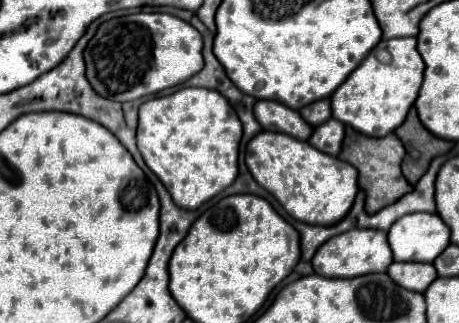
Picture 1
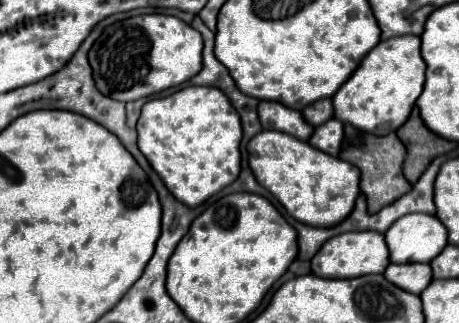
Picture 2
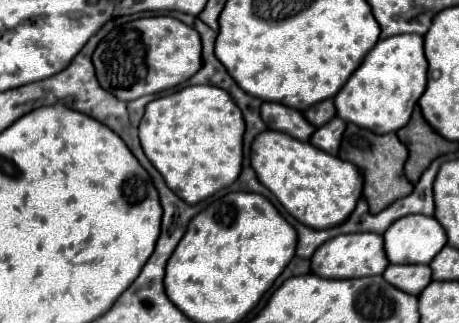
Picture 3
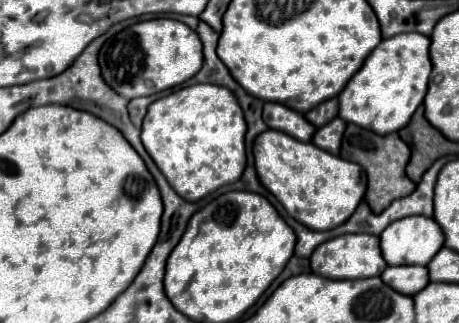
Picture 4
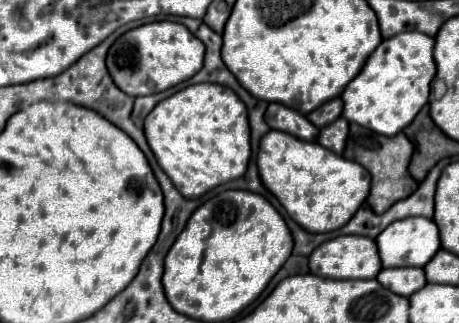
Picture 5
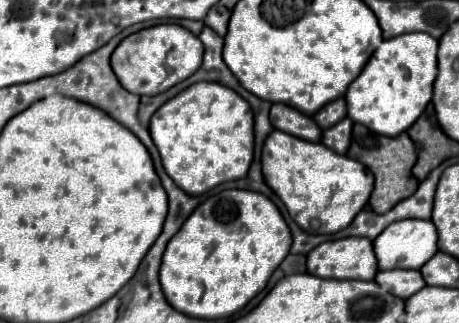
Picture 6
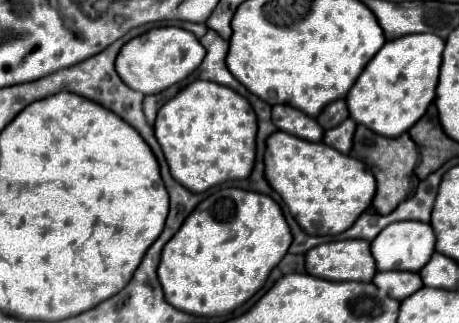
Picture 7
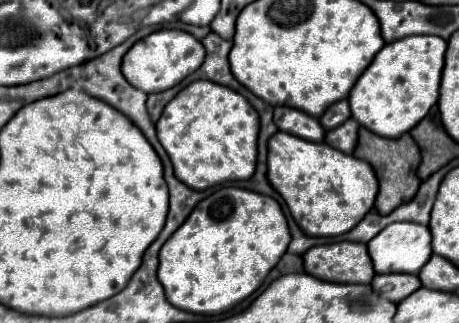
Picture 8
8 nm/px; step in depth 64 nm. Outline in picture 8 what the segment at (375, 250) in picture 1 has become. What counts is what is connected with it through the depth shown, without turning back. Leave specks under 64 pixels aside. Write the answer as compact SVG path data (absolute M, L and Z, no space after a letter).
M334 242L314 246L304 254L304 270L310 276L340 284L370 284L374 278L366 244Z

